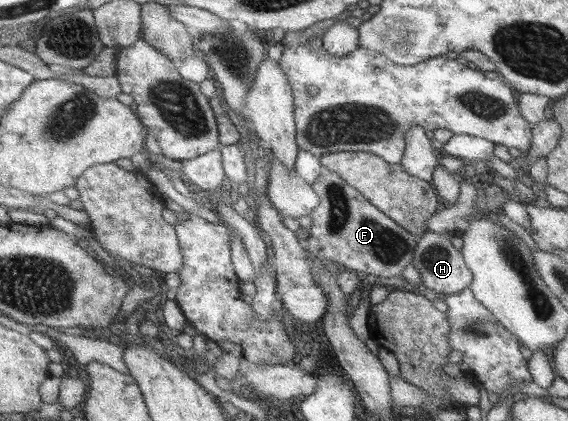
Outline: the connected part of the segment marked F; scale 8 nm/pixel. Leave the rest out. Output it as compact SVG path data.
M325 171L314 183L313 188L321 197L318 207L311 213L312 226L307 231L308 249L325 262L336 261L348 270L360 274L372 274L378 277L391 278L403 275L404 269L413 263L419 239L388 214L379 210L365 195L362 195L352 184L349 184L339 173Z

